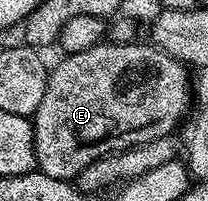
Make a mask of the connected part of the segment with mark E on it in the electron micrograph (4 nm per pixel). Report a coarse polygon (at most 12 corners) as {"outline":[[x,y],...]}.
{"outline":[[100,43],[48,72],[38,172],[171,137],[188,66]]}

